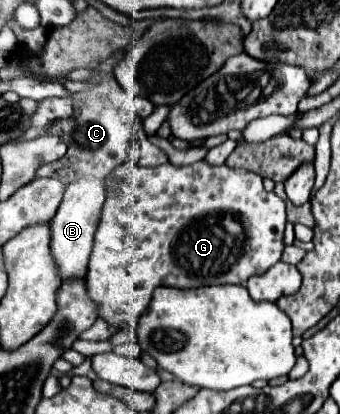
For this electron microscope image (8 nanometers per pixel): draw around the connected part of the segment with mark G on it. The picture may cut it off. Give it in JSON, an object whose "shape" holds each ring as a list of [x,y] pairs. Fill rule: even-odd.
{"shape":[[[127,161],[125,165],[119,165],[109,173],[105,179],[105,191],[107,199],[103,203],[101,223],[95,233],[93,251],[89,257],[89,271],[87,271],[87,293],[95,307],[99,309],[99,317],[117,329],[135,329],[139,325],[141,315],[149,309],[151,297],[155,287],[173,287],[173,289],[197,289],[207,285],[243,285],[249,277],[255,273],[265,273],[269,267],[273,267],[283,253],[283,231],[285,231],[285,201],[281,201],[275,193],[267,193],[263,189],[263,181],[257,173],[245,171],[245,169],[229,169],[227,165],[211,167],[205,161],[197,161],[187,167],[175,167],[171,163],[163,163],[159,167],[139,167],[133,161]]]}

